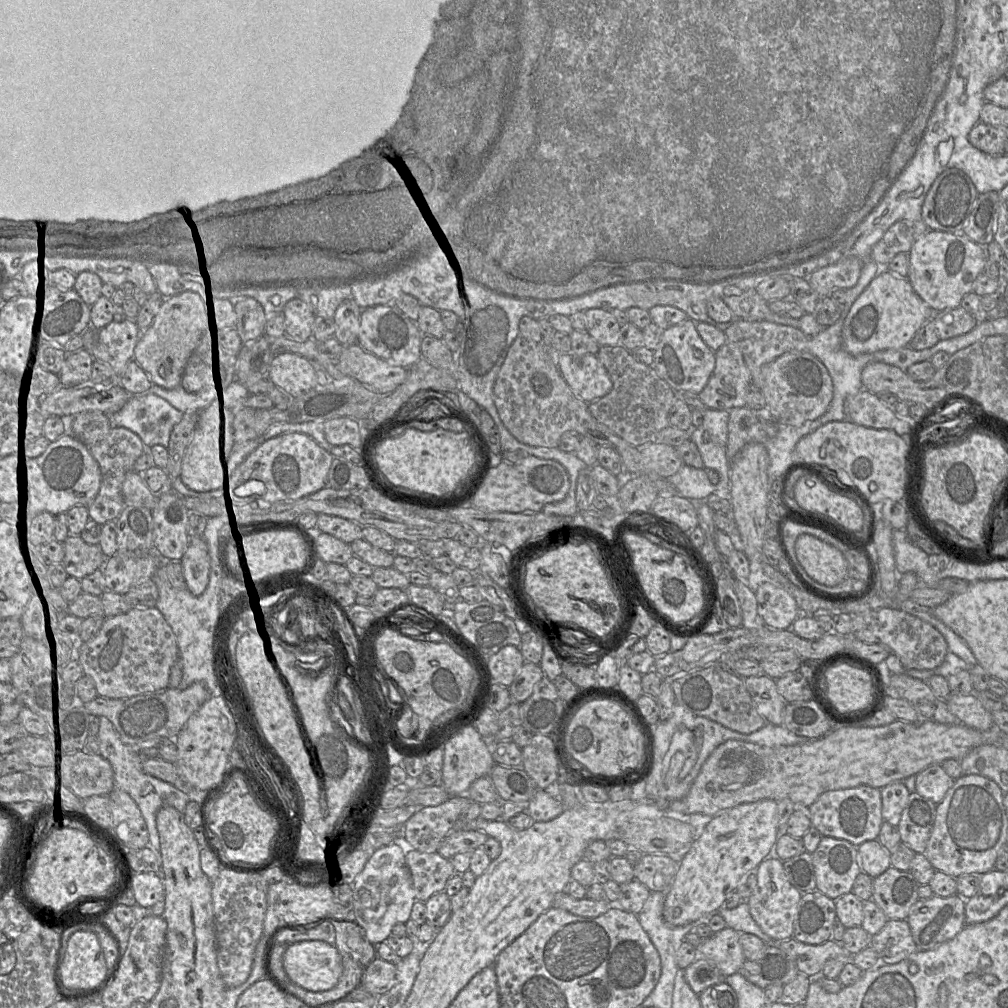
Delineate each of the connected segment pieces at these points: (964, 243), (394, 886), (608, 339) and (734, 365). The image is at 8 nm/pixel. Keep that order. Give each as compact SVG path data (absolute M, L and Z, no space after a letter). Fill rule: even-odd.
M929 229L913 243L907 254L908 280L915 293L934 312L959 307L964 295L972 291L973 283L983 272L988 258L985 246L973 242L961 232Z
M392 842L377 849L362 871L348 883L352 891L355 922L364 929L367 939L373 945L386 941L395 924L405 923L410 919L415 897L405 853L406 846L402 842Z
M589 309L585 312L587 332L602 346L620 345L621 325L608 310Z
M726 342L715 352L715 368L698 394L708 409L731 410L746 405L751 375L740 350Z

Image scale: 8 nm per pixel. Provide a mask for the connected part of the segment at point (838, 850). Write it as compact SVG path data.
M822 837L818 847L811 855L816 877L816 890L833 900L852 891L854 881L861 873L857 846L847 840Z

